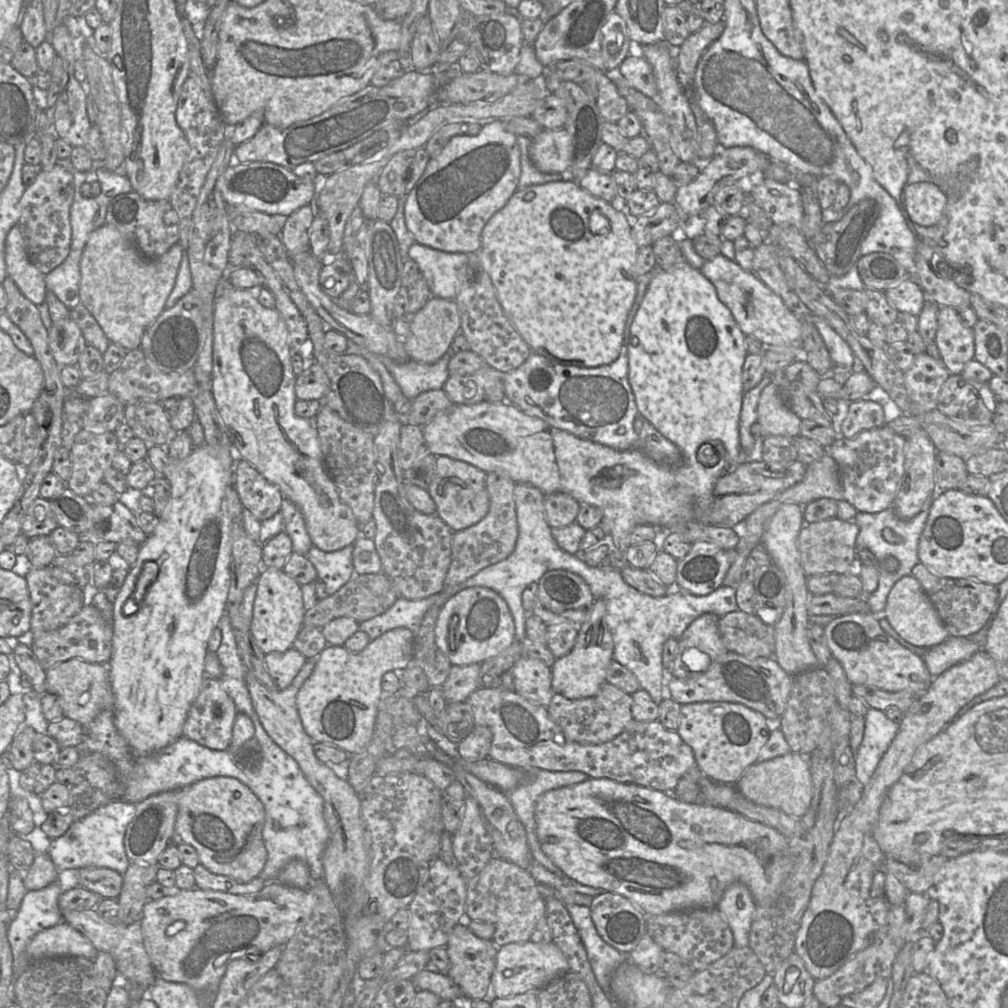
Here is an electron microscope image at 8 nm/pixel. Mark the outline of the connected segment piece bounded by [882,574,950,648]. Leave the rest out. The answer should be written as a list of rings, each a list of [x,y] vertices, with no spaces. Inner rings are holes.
[[[912,574],[902,577],[895,583],[888,595],[882,615],[902,639],[917,647],[933,647],[950,636],[935,606]]]

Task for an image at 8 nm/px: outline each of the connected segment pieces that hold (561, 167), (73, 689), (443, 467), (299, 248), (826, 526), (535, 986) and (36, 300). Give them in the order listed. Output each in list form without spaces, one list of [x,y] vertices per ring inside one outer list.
[[[543,129],[532,139],[529,158],[543,173],[562,174],[571,165],[573,146],[565,129]]]
[[[78,658],[58,663],[46,671],[46,690],[59,697],[64,717],[78,721],[85,730],[102,710],[114,710],[114,694],[106,664],[89,663]]]
[[[436,455],[436,472],[428,488],[433,498],[437,512],[436,514],[452,529],[460,531],[481,521],[489,511],[489,495],[486,489],[486,474],[479,468],[448,456]]]
[[[313,203],[300,207],[287,217],[280,238],[290,259],[310,251],[309,229],[314,217]]]
[[[837,517],[805,524],[798,536],[797,549],[806,577],[843,574],[855,570],[855,543],[858,533],[859,527],[854,520],[845,521]]]
[[[529,940],[521,943],[509,943],[497,950],[490,992],[496,998],[507,998],[527,991],[538,991],[568,971],[570,969],[567,959],[553,941],[534,943]]]
[[[18,225],[13,226],[5,241],[5,263],[8,276],[22,294],[37,306],[45,302],[45,275],[30,261]]]

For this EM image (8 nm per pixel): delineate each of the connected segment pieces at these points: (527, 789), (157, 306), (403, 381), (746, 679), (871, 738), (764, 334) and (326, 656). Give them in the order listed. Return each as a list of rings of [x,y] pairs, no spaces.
[[[538,768],[523,770],[523,779],[510,792],[506,792],[519,821],[526,832],[527,844],[533,860],[558,876],[565,875],[542,851],[536,833],[535,807],[538,798],[545,792],[579,784],[588,775],[578,771],[552,772]]]
[[[108,223],[89,235],[80,259],[79,295],[81,303],[96,319],[110,343],[128,350],[141,346],[144,332],[165,309],[182,253],[183,248],[178,243],[159,258],[148,258],[130,238]]]
[[[350,340],[344,354],[356,354],[364,357],[379,374],[382,384],[384,379],[381,368],[385,368],[385,365],[400,387],[403,395],[408,399],[413,399],[429,390],[442,389],[449,377],[448,363],[452,355],[454,355],[450,346],[449,350],[433,364],[422,364],[413,360],[397,363],[387,357],[374,354]]]
[[[727,651],[711,662],[697,678],[681,680],[665,673],[670,699],[680,705],[698,702],[733,702],[760,712],[766,718],[778,720],[782,716],[791,689],[792,676],[787,674],[777,661],[759,657],[748,659],[732,651]]]
[[[869,708],[864,716],[864,726],[862,742],[854,755],[855,777],[862,785],[870,781],[899,729],[899,724],[874,708]]]
[[[723,254],[706,260],[700,271],[716,287],[717,295],[731,311],[745,335],[758,339],[764,346],[782,346],[802,349],[800,320],[781,297],[764,284],[753,271],[743,269],[736,260]]]
[[[400,627],[385,632],[360,652],[328,644],[316,658],[313,672],[296,697],[302,725],[314,742],[333,744],[348,754],[363,751],[370,742],[378,703],[383,693],[381,680],[388,671],[398,673],[414,658],[415,634]]]

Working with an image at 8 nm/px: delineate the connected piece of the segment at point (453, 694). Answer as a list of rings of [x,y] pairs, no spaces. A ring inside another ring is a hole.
[[[481,663],[452,665],[442,685],[447,703],[465,702],[470,694],[480,687]]]

